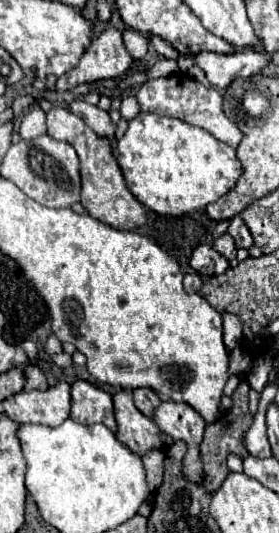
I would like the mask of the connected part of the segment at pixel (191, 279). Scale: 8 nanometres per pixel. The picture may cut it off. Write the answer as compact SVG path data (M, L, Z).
M190 273L184 277L184 291L186 293L198 293L202 287L202 277L198 273Z

